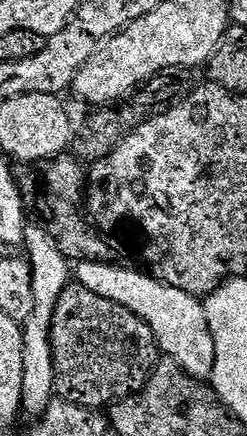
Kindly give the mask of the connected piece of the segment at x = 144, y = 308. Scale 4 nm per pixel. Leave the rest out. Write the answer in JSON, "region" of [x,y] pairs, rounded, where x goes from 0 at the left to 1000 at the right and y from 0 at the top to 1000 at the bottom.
{"region":[[[312,601],[300,612],[300,640],[328,658],[364,663],[364,672],[397,672],[397,681],[429,681],[445,690],[474,695],[486,686],[543,686],[526,690],[543,704],[530,704],[522,718],[555,722],[599,748],[615,764],[628,794],[668,805],[676,821],[692,830],[717,833],[729,844],[769,862],[773,869],[826,874],[858,858],[866,837],[866,787],[850,773],[834,732],[826,727],[826,704],[798,679],[769,672],[737,672],[737,663],[704,663],[668,649],[644,649],[611,631],[579,619],[530,622],[518,612],[470,612],[466,601],[437,603],[352,603]]]}

